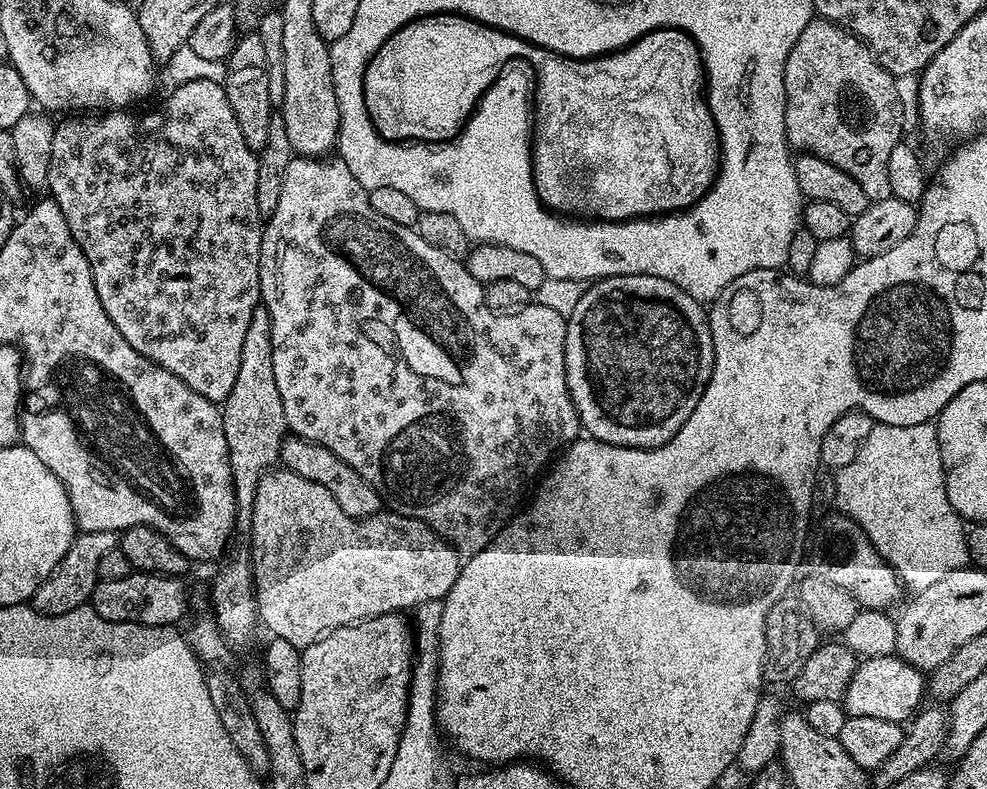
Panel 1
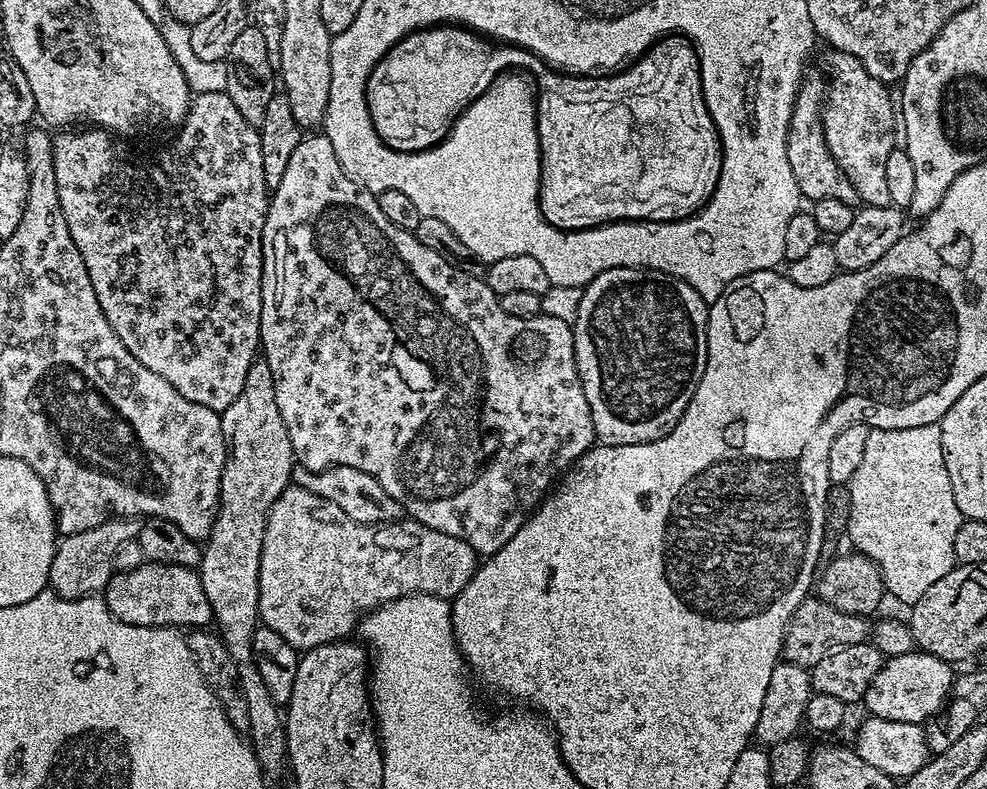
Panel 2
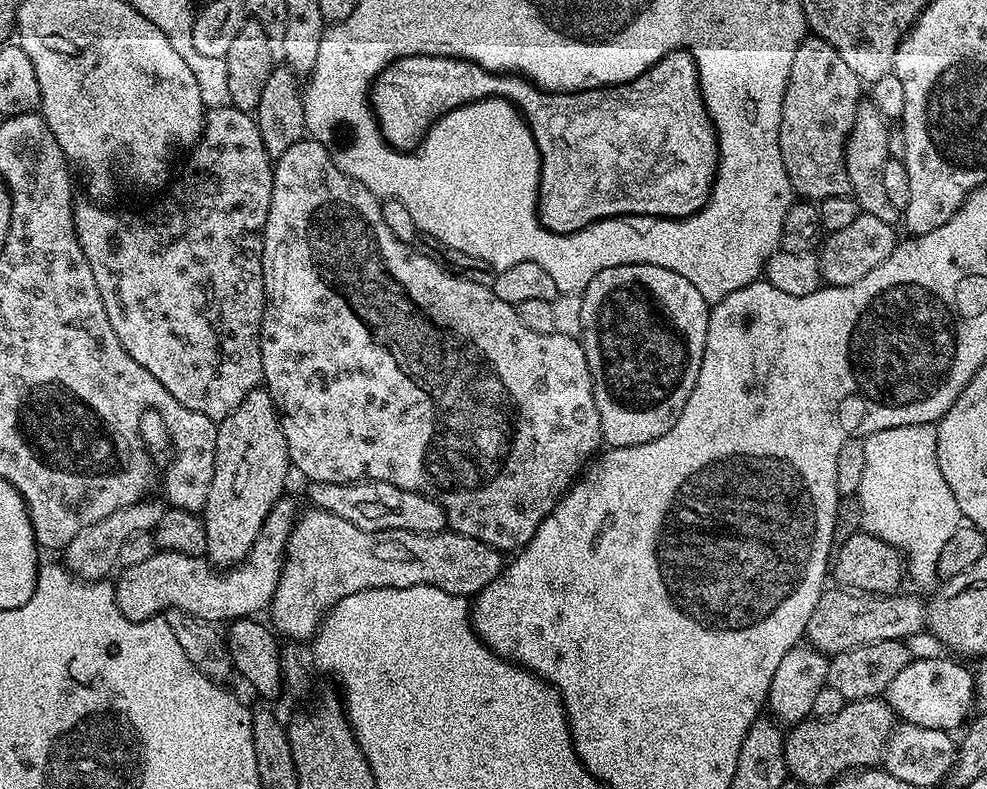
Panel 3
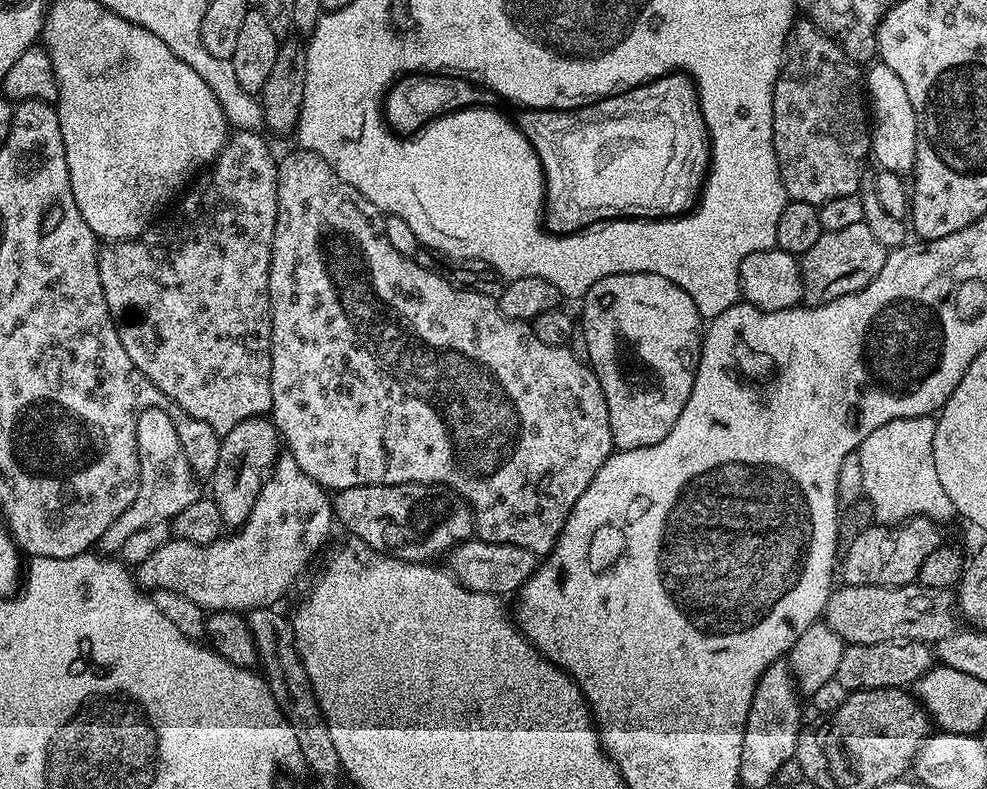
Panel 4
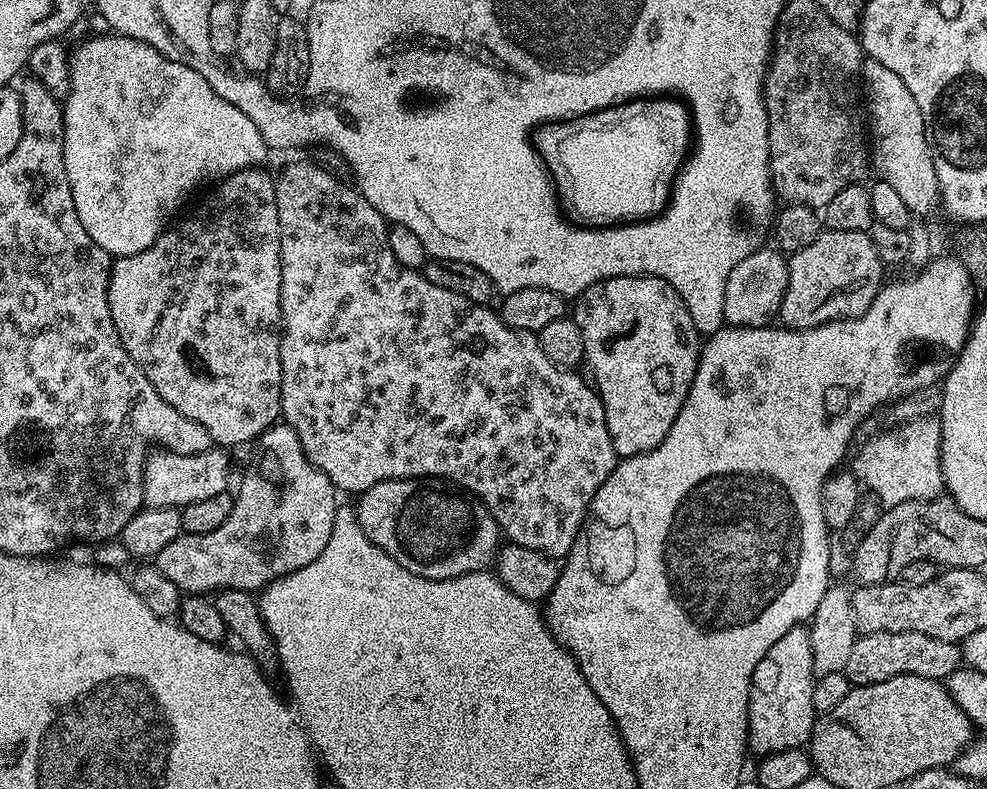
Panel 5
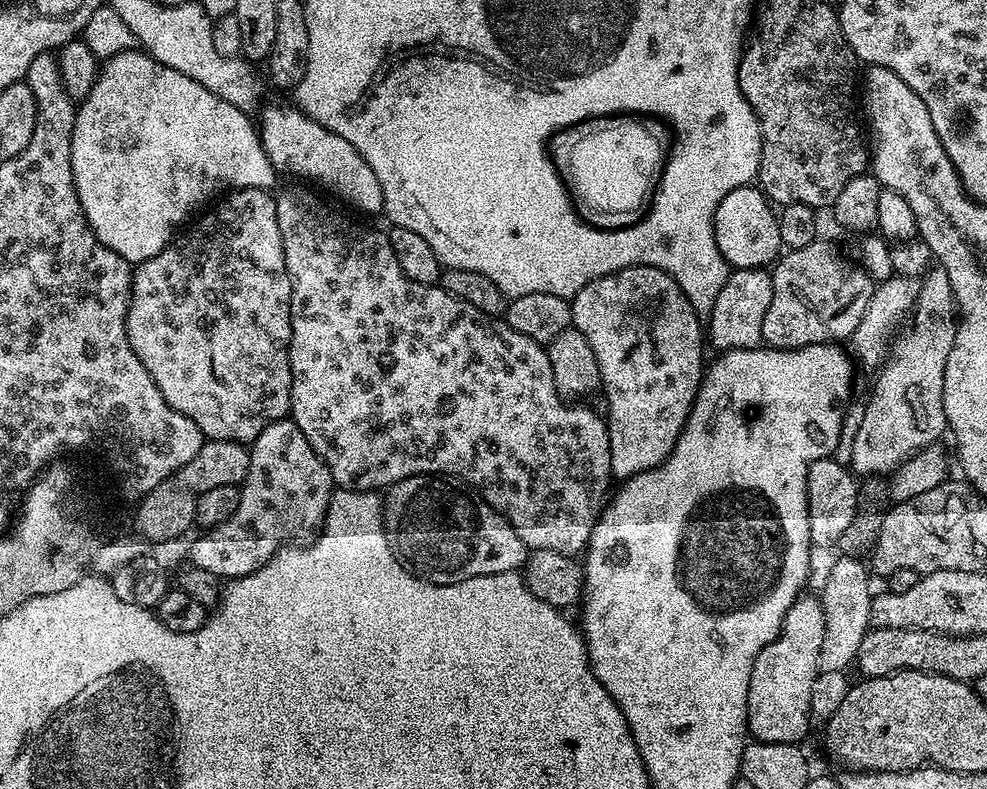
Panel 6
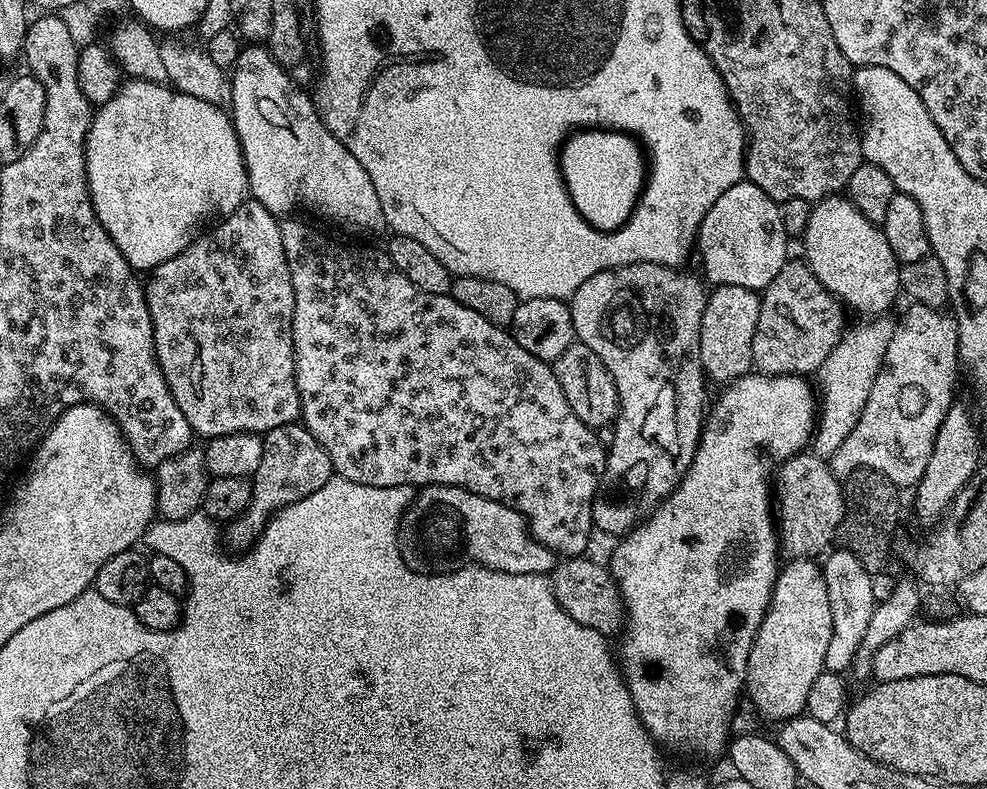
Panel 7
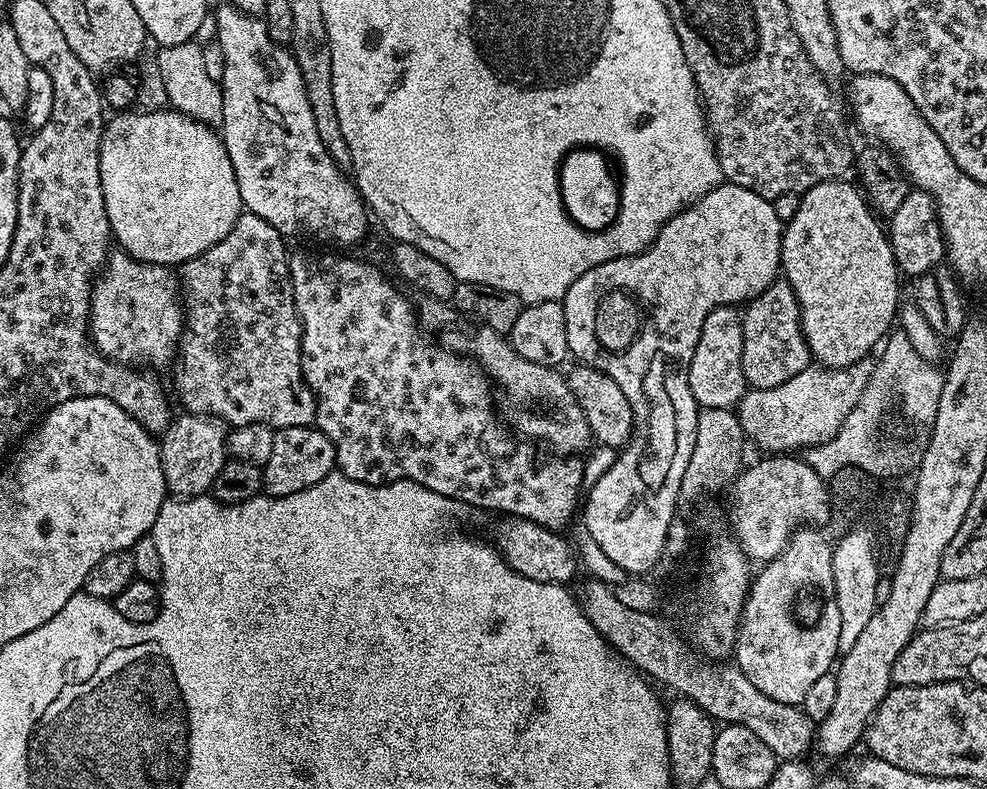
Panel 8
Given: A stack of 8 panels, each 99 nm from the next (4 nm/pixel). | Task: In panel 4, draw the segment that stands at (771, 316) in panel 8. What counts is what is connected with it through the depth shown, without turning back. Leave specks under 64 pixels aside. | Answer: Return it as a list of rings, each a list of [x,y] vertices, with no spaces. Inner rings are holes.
[[[864,223],[858,226],[849,226],[843,230],[830,230],[823,232],[806,250],[800,260],[800,273],[804,278],[804,299],[805,305],[825,304],[834,302],[834,298],[842,298],[846,294],[854,294],[862,290],[882,270],[886,262],[888,252],[874,238],[870,226]]]

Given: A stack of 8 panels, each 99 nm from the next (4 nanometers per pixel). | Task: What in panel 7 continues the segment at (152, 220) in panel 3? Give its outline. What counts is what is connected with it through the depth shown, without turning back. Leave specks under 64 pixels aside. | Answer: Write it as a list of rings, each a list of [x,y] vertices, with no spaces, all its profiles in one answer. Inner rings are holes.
[[[248,198],[239,204],[229,216],[219,221],[217,228],[209,230],[205,236],[197,235],[182,254],[170,258],[151,269],[152,276],[146,280],[144,296],[148,300],[148,309],[152,319],[152,344],[156,348],[156,361],[168,383],[174,402],[178,402],[178,410],[186,414],[186,422],[190,422],[193,433],[197,437],[211,438],[229,436],[235,432],[254,432],[263,434],[278,426],[295,424],[300,420],[300,399],[296,385],[296,355],[292,345],[292,319],[294,318],[294,286],[288,269],[286,250],[282,246],[280,220],[277,213],[266,210],[257,200]]]

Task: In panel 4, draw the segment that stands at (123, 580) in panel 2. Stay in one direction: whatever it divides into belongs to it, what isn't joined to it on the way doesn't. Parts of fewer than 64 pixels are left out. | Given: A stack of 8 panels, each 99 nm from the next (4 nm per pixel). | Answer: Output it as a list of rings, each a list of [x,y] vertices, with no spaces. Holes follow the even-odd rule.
[[[287,454],[277,456],[272,470],[262,482],[258,490],[258,498],[254,498],[254,506],[250,510],[250,518],[231,533],[232,537],[221,538],[206,546],[198,546],[194,542],[170,538],[146,562],[135,565],[134,579],[141,589],[149,593],[157,590],[174,590],[174,594],[183,594],[190,602],[198,602],[198,606],[208,612],[230,610],[247,614],[254,608],[270,608],[279,605],[279,600],[292,588],[292,583],[304,572],[304,567],[311,562],[316,551],[334,528],[332,496],[294,462]]]

